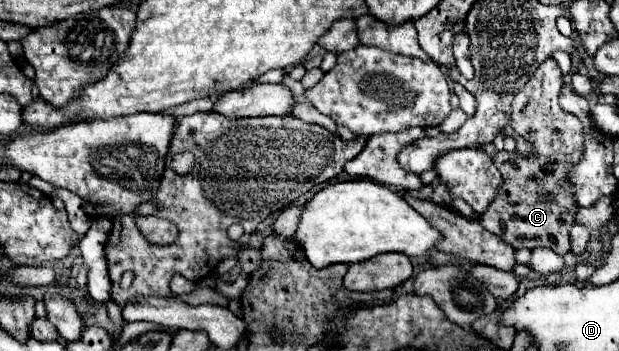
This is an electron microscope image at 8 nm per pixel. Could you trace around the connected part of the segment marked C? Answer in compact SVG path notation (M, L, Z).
M546 58L542 62L542 66L538 66L534 76L526 82L526 86L514 96L510 126L514 128L516 134L520 134L524 140L528 140L534 146L534 152L528 158L518 156L518 152L512 152L512 154L498 152L494 156L494 164L500 170L504 184L498 190L492 204L488 206L488 210L482 214L480 224L488 232L500 236L512 248L530 248L532 250L538 246L546 246L546 248L554 250L556 254L564 256L570 250L568 234L570 234L570 228L574 226L574 218L576 218L576 210L578 210L578 206L572 198L572 184L564 176L568 172L568 166L578 164L578 158L582 156L584 138L582 138L582 122L578 122L578 118L574 118L572 114L564 112L558 104L560 88L562 88L560 66L556 64L554 58Z

